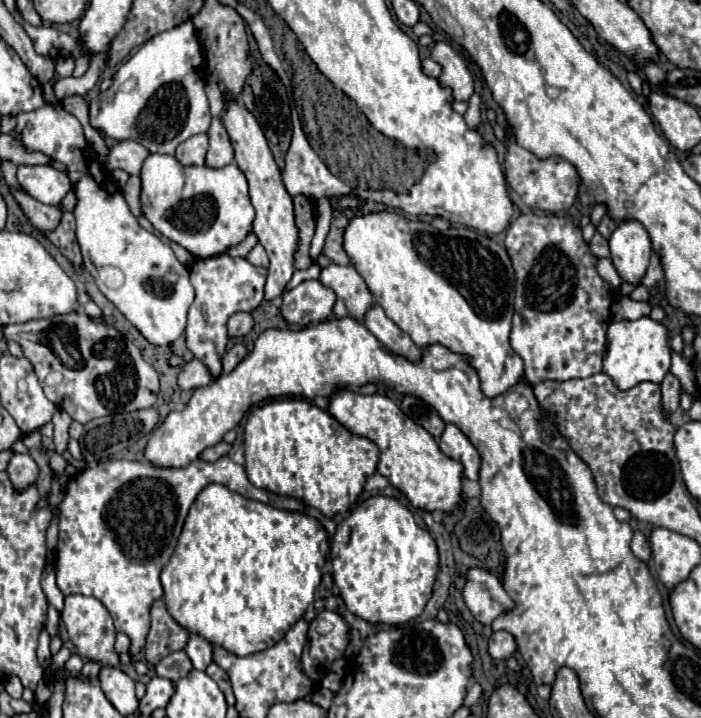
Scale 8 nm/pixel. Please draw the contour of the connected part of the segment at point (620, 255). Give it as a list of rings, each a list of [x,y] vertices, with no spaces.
[[[622,219],[610,235],[610,253],[620,277],[628,283],[638,283],[646,273],[652,253],[652,243],[642,223]]]

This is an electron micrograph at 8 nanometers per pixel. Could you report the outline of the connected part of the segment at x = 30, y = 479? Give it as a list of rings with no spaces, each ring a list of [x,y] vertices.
[[[14,453],[8,463],[8,477],[12,487],[20,493],[38,481],[38,465],[28,453]]]

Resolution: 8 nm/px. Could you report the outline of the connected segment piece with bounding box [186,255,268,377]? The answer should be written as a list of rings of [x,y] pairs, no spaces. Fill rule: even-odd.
[[[218,255],[212,259],[198,259],[190,267],[190,281],[196,289],[196,299],[188,313],[186,327],[186,347],[194,353],[196,359],[204,361],[214,377],[222,371],[222,357],[226,353],[228,333],[226,321],[232,313],[252,313],[264,299],[264,283],[268,269],[254,267],[242,257]]]

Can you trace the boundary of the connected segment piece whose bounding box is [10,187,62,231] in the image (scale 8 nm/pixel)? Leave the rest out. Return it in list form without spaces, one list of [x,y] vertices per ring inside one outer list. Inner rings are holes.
[[[10,187],[10,193],[14,195],[14,199],[18,201],[18,205],[22,207],[24,215],[30,219],[30,223],[38,229],[44,229],[44,231],[50,231],[54,229],[58,223],[60,223],[60,217],[62,217],[62,211],[58,207],[52,207],[52,205],[44,205],[40,203],[38,199],[30,197],[26,191],[22,189],[16,189],[16,187]]]

